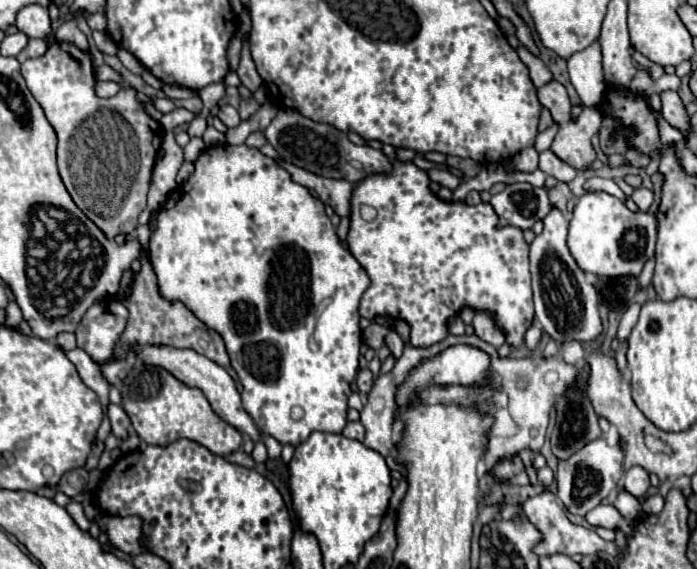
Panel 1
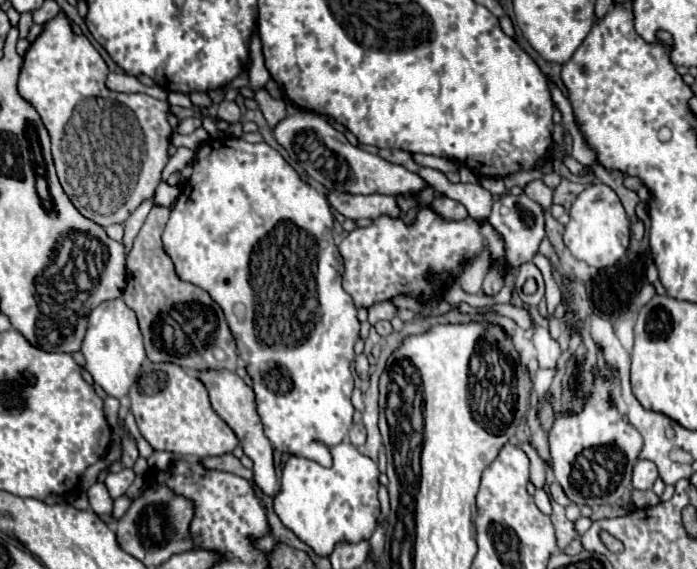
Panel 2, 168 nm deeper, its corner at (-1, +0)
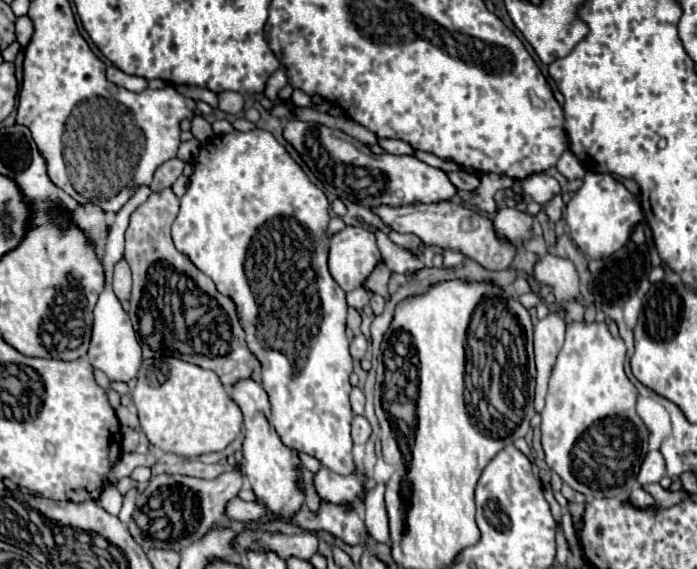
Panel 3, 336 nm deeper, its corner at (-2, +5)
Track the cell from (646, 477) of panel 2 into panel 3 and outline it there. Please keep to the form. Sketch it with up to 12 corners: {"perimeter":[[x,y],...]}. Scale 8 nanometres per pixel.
{"perimeter":[[651,450],[639,470],[639,484],[659,482],[665,462],[659,450]]}

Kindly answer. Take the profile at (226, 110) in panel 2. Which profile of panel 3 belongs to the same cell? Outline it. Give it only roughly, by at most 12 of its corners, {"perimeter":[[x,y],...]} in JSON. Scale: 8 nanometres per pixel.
{"perimeter":[[237,92],[219,94],[219,110],[241,114],[245,98]]}

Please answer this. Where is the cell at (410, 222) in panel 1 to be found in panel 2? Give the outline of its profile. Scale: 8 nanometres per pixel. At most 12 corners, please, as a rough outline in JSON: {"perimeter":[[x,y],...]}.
{"perimeter":[[414,195],[338,245],[342,285],[368,309],[442,293],[484,249],[506,273],[488,219],[438,219]]}

